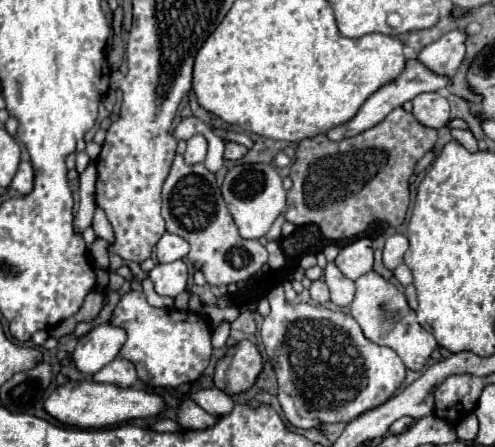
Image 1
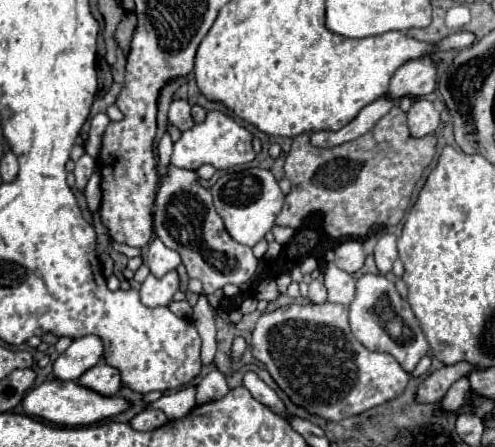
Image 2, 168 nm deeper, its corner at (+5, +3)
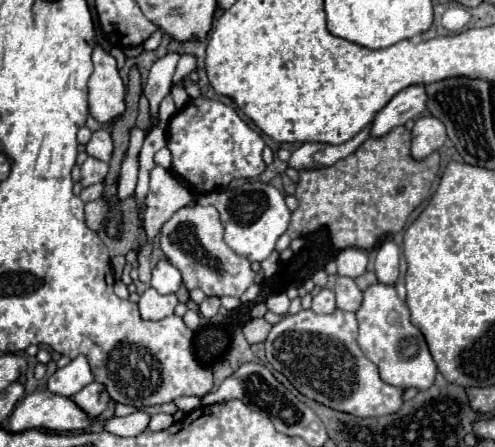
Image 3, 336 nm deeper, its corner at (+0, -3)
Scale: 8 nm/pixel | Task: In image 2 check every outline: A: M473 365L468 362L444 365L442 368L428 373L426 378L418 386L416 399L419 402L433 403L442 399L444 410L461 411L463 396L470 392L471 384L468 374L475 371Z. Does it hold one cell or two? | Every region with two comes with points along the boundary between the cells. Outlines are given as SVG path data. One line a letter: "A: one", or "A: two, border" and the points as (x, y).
A: two, border (467, 375), (459, 377), (444, 393), (443, 398)

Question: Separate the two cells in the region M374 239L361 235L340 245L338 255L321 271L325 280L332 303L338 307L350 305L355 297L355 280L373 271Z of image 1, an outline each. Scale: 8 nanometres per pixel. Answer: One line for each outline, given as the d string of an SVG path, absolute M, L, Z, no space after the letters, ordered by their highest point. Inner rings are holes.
M361 235L351 241L346 241L340 245L338 255L333 263L339 271L348 277L356 280L358 277L373 271L374 239L368 235Z
M333 262L326 265L321 276L330 290L332 303L336 303L338 307L346 307L352 303L355 297L355 280L345 277Z

